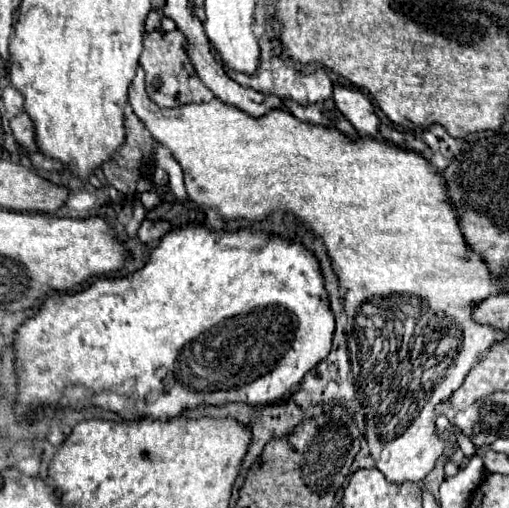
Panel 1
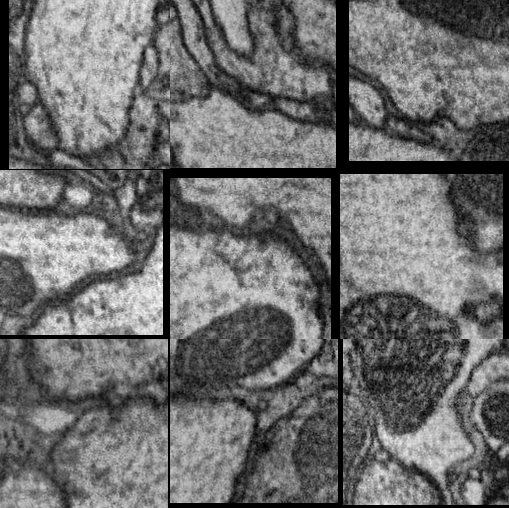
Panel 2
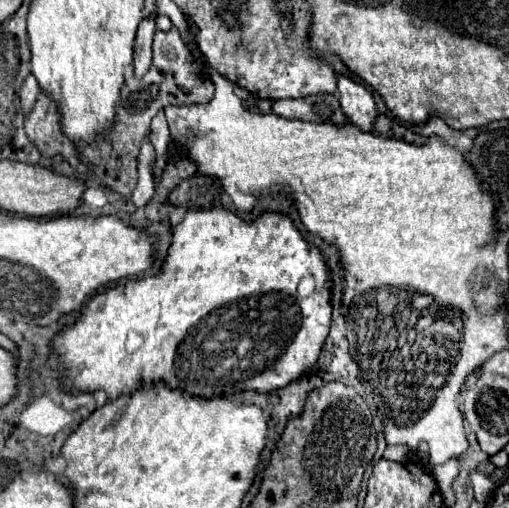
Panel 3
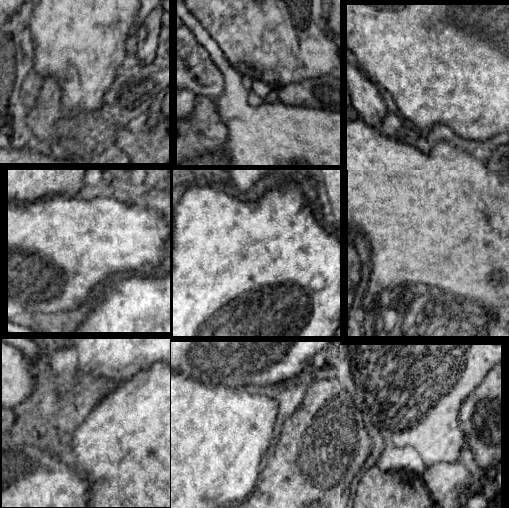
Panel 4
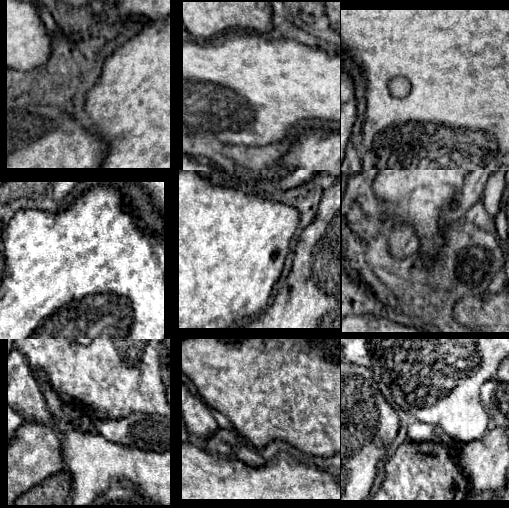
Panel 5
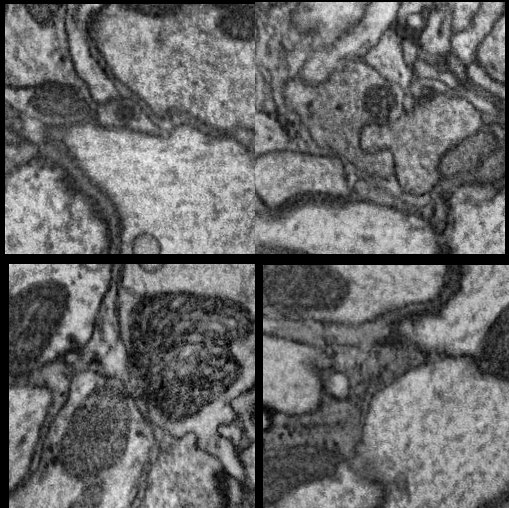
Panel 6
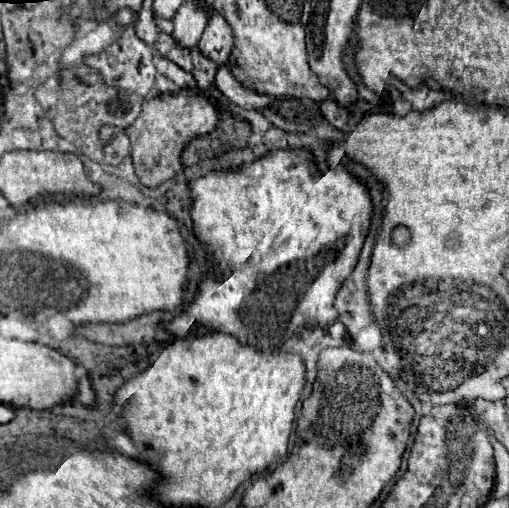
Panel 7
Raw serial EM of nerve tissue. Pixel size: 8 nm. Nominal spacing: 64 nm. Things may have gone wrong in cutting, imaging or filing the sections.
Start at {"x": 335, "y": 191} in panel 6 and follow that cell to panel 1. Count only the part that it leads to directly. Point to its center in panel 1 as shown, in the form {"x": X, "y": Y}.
{"x": 3, "y": 184}

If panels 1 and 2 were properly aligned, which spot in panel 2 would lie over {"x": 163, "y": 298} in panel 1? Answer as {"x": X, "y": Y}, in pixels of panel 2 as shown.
{"x": 156, "y": 294}

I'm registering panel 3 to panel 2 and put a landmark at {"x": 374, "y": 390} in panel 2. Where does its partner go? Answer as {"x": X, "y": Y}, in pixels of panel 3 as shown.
{"x": 372, "y": 392}

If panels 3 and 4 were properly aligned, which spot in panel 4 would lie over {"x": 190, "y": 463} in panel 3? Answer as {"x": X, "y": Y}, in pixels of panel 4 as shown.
{"x": 198, "y": 452}

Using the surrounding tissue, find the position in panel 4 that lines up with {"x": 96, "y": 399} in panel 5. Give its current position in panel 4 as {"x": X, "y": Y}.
{"x": 269, "y": 61}

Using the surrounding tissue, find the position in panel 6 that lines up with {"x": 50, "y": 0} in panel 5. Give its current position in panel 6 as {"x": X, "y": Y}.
{"x": 309, "y": 346}

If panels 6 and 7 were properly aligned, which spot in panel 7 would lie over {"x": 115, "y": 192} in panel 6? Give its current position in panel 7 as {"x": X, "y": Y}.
{"x": 372, "y": 181}

